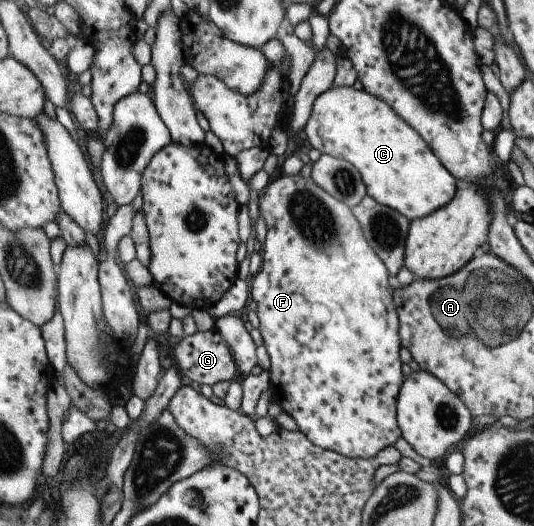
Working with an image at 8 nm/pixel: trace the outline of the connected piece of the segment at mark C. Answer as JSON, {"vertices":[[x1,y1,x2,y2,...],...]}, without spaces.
{"vertices":[[330,87,311,106,303,126,311,148,349,162,361,176,366,195,390,206,408,220,419,219,444,206,456,194,456,182,430,152,418,133,383,100,364,89]]}

